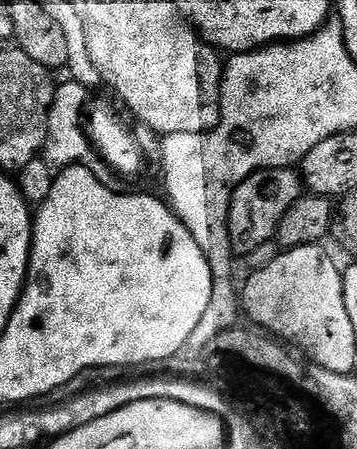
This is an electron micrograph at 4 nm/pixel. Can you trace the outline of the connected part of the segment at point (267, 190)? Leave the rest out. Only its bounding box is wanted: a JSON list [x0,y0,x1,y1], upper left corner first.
[225,167,304,257]

